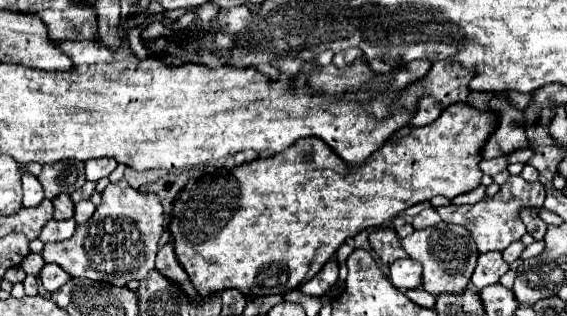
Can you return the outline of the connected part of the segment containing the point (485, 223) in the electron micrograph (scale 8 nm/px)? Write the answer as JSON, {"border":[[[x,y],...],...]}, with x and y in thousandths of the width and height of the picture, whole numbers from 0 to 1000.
{"border":[[[901,554],[898,573],[891,585],[884,585],[884,598],[877,604],[877,617],[852,623],[838,649],[771,655],[771,674],[788,706],[817,712],[834,744],[845,801],[859,801],[859,794],[887,794],[891,782],[898,782],[898,769],[915,763],[929,737],[929,725],[926,725],[915,674],[926,655],[958,655],[958,636],[961,636],[961,592],[951,573],[929,579],[915,554]]]}

